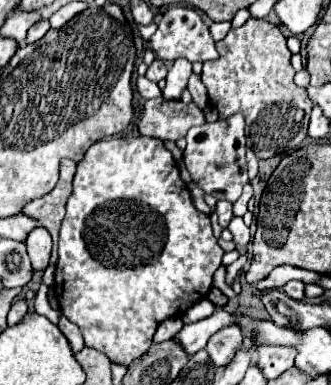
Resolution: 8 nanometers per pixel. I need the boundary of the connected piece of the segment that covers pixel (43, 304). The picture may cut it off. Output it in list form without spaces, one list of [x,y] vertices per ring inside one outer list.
[[[42,284],[35,296],[35,312],[45,315],[53,324],[57,325],[60,318],[60,312],[56,312],[56,310],[50,306],[49,301],[47,300],[47,294],[48,287]]]

